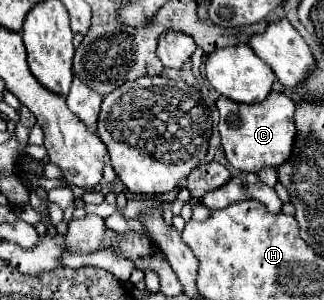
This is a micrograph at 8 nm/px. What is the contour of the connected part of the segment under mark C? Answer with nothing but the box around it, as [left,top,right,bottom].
[218,91,294,171]

